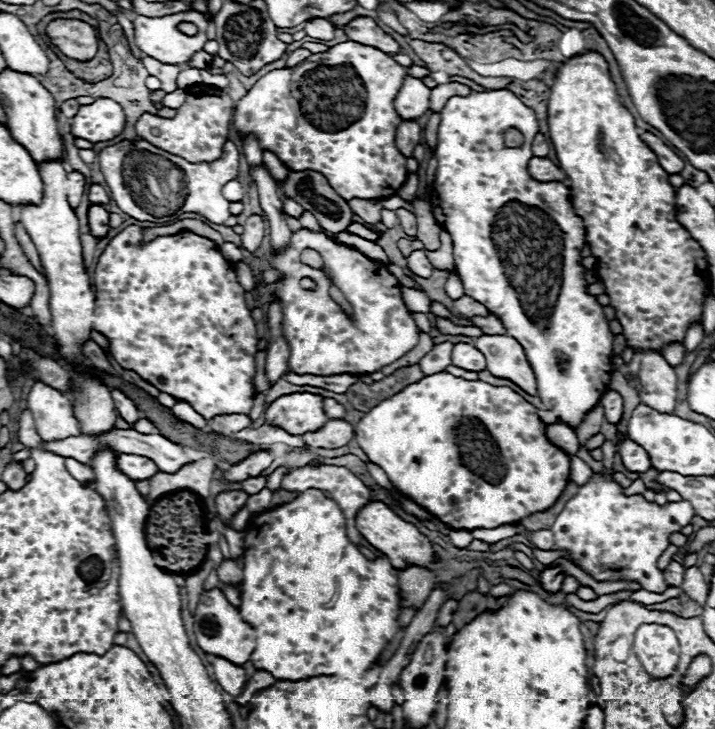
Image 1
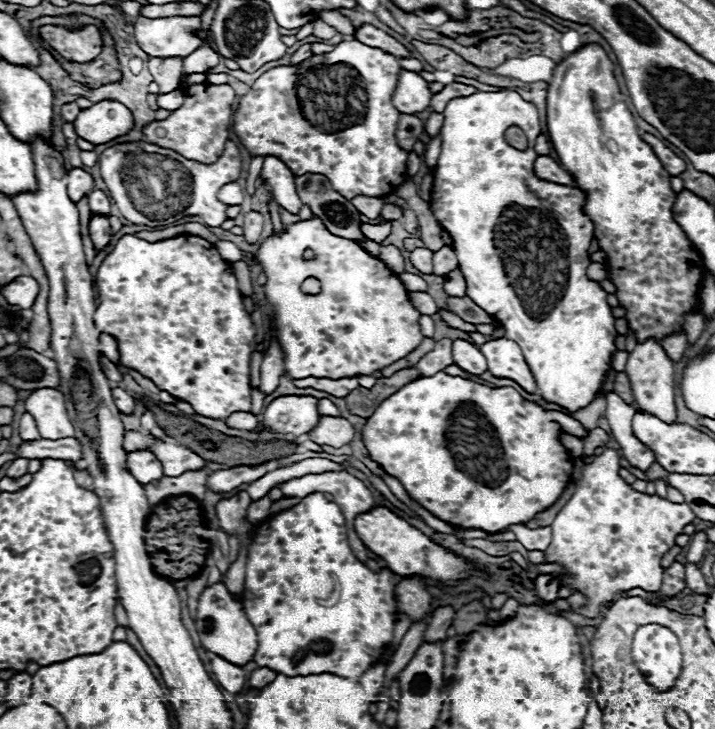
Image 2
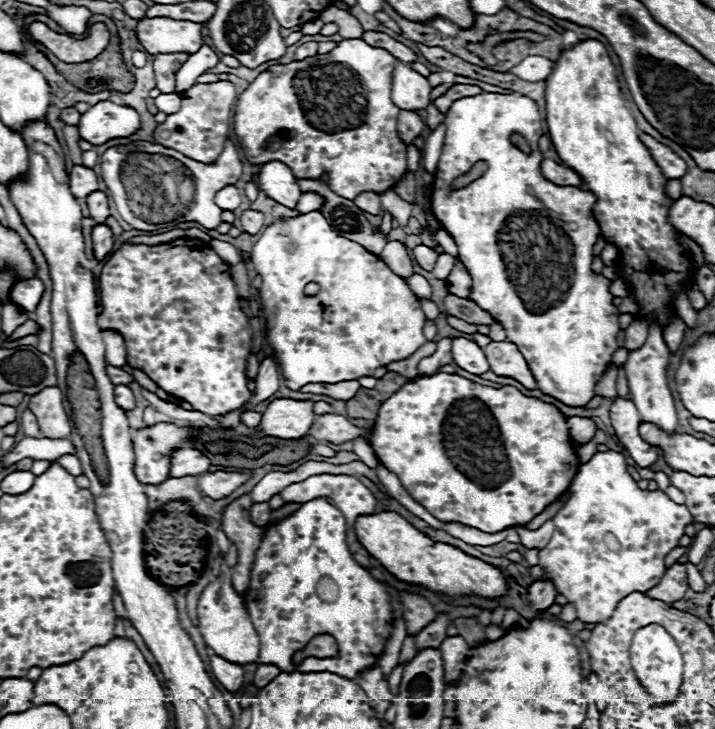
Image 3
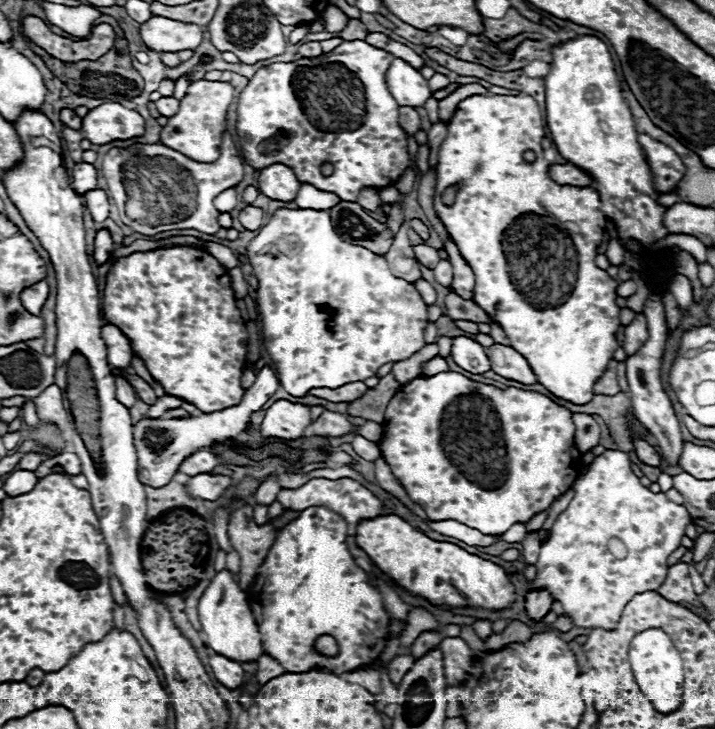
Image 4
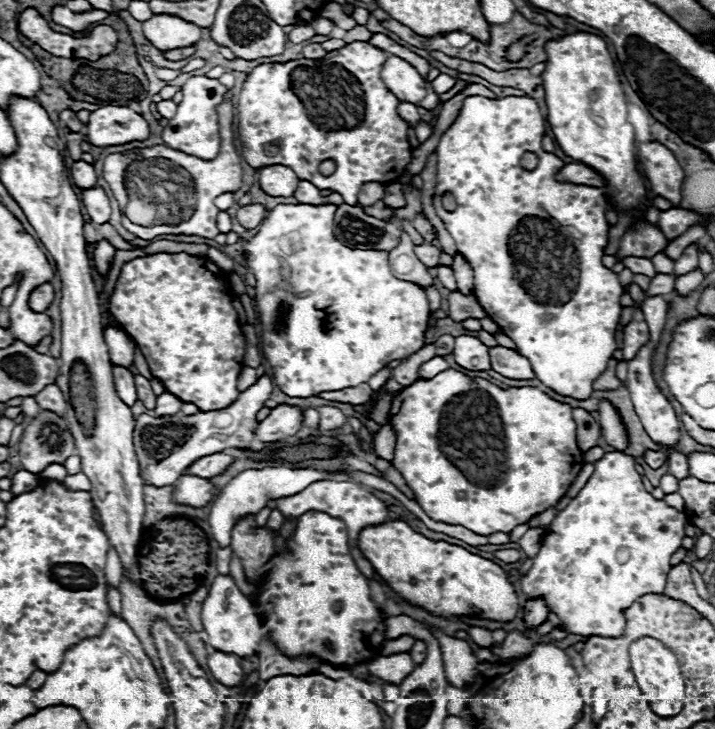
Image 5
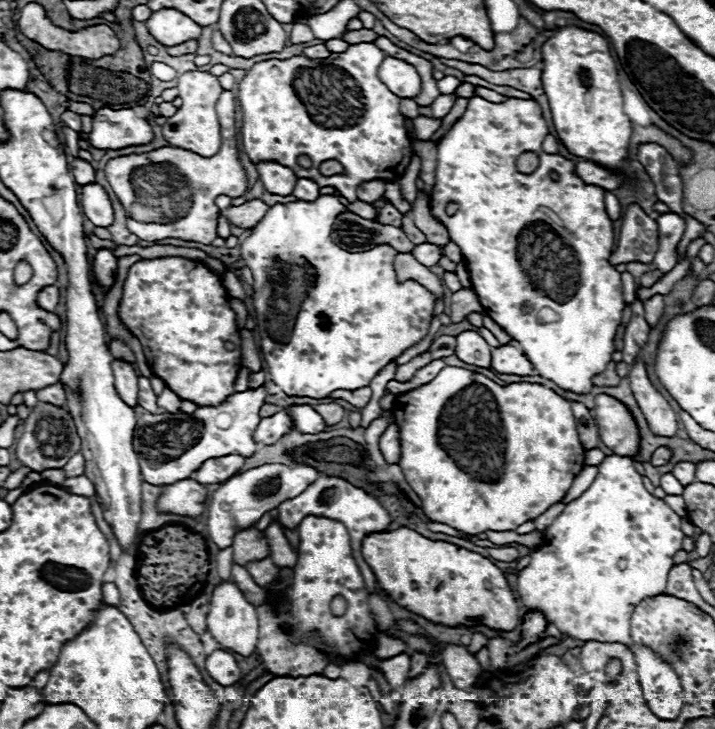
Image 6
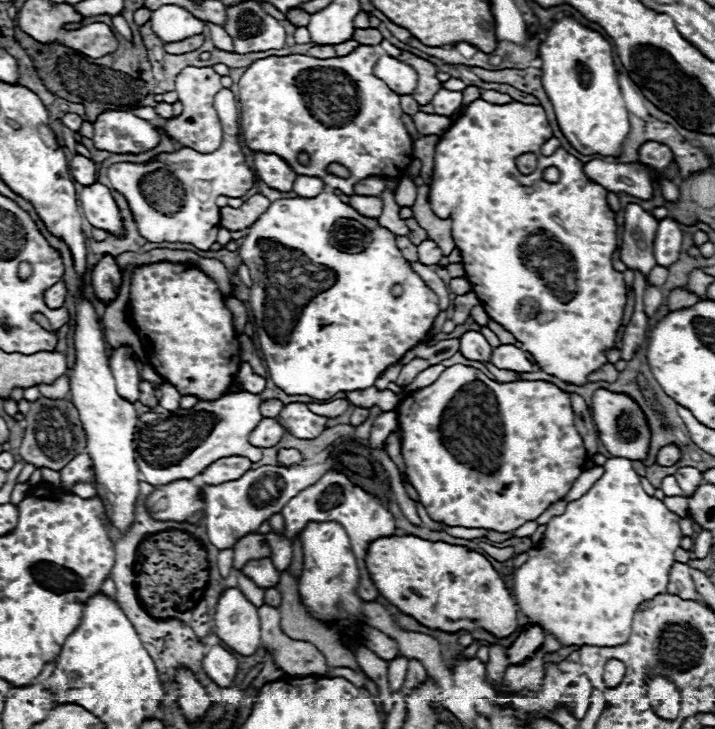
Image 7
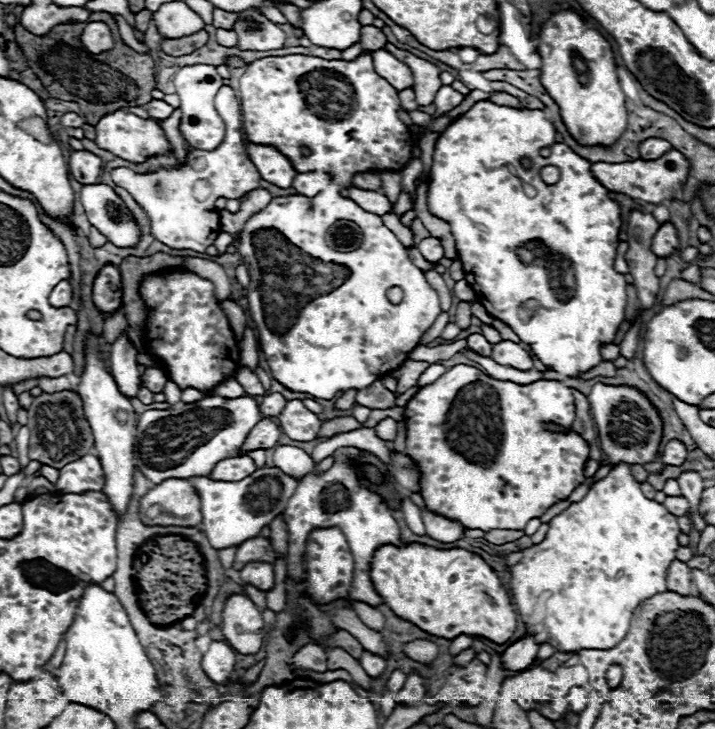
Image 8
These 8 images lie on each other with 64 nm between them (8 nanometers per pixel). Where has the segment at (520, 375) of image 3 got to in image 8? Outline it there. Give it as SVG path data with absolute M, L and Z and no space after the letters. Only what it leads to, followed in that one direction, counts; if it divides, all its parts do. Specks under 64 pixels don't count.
M502 340L502 342L494 344L492 358L496 362L502 362L504 366L518 366L518 370L532 370L534 368L528 350L522 344L516 344L510 340Z

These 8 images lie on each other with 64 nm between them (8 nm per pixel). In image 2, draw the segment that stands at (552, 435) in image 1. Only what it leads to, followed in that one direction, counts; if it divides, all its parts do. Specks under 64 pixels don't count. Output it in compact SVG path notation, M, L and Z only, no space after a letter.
M562 432L562 444L568 448L568 452L570 452L574 458L578 458L578 456L582 454L582 440L580 440L580 438Z

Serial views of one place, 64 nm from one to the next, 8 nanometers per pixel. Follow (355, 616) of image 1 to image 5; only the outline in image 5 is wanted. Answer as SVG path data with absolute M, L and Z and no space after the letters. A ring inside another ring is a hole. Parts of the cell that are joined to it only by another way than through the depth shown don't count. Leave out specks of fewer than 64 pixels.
M306 512L296 522L292 540L286 540L290 554L284 558L272 558L270 574L266 574L256 596L256 610L266 618L266 626L274 634L274 640L290 658L294 654L314 654L328 664L354 666L378 656L378 648L384 642L384 618L370 598L370 586L364 574L356 568L348 548L346 524L340 518L330 518L322 512ZM340 602L342 610L334 612L334 604Z

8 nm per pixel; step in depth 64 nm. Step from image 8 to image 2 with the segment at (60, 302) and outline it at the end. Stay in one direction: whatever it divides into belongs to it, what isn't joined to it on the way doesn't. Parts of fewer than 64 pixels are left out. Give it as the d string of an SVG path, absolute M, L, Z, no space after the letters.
M18 276L14 282L10 282L2 290L2 296L6 298L8 304L16 306L18 310L28 310L34 306L38 290L40 290L40 286L32 276Z

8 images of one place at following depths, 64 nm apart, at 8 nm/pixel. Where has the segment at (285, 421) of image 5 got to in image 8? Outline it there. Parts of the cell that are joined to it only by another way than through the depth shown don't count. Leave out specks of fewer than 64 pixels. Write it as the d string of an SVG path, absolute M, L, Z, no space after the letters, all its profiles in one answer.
M270 418L260 420L260 422L248 432L248 436L246 436L246 440L244 440L244 444L242 444L238 456L244 456L244 454L250 452L250 450L272 448L272 446L276 446L280 434L282 434L280 426L276 426Z

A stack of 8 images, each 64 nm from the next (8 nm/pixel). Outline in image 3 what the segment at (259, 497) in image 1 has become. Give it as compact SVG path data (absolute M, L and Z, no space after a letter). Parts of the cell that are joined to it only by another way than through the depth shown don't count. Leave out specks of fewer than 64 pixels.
M266 502L262 504L254 504L252 510L250 510L250 518L256 526L266 526L268 520L270 520L270 506Z

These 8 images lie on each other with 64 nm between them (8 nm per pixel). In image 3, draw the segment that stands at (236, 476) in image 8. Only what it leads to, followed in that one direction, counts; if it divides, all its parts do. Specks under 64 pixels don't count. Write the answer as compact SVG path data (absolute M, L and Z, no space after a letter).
M186 448L186 450L178 450L178 454L174 454L174 466L170 468L170 474L174 478L198 476L198 474L208 472L210 466L212 466L210 458L204 456L200 450Z

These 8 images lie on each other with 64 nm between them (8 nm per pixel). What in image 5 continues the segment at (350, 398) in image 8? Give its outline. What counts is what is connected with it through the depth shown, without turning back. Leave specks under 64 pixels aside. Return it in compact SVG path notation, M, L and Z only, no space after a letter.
M320 406L318 412L320 412L320 428L318 430L322 430L322 432L336 430L336 428L344 426L344 422L346 422L346 416L342 414L342 410L338 410L334 406Z

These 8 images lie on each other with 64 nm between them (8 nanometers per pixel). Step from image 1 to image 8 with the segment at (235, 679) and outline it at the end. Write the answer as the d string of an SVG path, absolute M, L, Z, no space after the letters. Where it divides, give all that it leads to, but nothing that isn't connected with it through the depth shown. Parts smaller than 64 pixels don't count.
M212 640L210 650L202 656L202 670L216 684L226 684L234 672L236 656L232 646L224 640Z

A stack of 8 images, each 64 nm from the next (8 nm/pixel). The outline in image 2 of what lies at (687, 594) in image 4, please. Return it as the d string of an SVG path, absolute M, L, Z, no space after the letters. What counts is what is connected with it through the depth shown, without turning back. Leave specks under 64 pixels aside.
M674 562L670 568L664 570L662 586L660 586L658 592L646 592L646 590L640 590L640 588L634 588L634 590L630 590L630 592L626 592L626 594L616 596L614 600L622 598L622 596L630 596L630 594L638 594L638 596L642 596L642 598L660 598L660 596L670 596L670 598L674 598L674 596L678 596L684 588L686 588L686 582L684 582L684 564Z

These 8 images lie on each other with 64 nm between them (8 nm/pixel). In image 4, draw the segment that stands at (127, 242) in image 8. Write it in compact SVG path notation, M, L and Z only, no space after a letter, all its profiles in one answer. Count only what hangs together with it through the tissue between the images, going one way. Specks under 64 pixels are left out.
M90 190L84 194L86 198L86 208L90 212L90 216L96 220L96 222L104 222L110 214L110 202L108 202L108 196L104 190Z

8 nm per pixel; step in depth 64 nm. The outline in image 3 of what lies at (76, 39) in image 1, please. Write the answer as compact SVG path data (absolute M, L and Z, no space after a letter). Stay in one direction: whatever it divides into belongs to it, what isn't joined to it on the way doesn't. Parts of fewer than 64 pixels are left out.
M32 22L27 26L27 32L62 62L86 62L90 58L96 58L106 50L110 42L106 24L94 24L94 30L78 40L70 40L68 34L56 34L42 22Z

